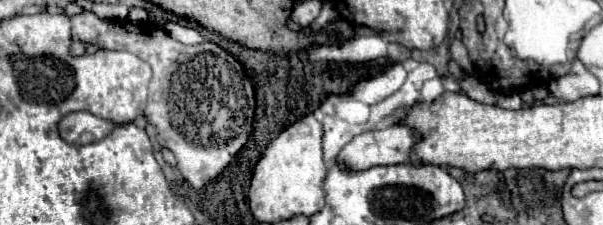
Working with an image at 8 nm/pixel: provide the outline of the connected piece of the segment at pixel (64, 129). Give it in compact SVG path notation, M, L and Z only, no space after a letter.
M71 112L59 122L59 134L63 136L63 140L75 146L99 142L101 138L105 138L105 134L111 132L111 128L111 122L97 118L89 112Z

